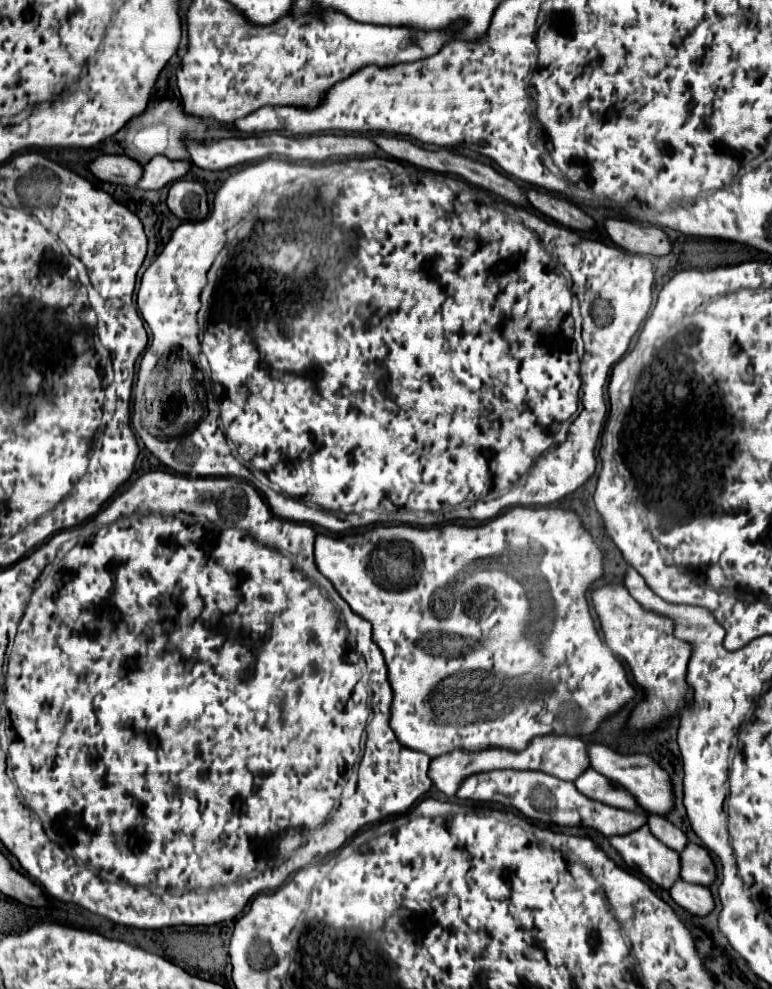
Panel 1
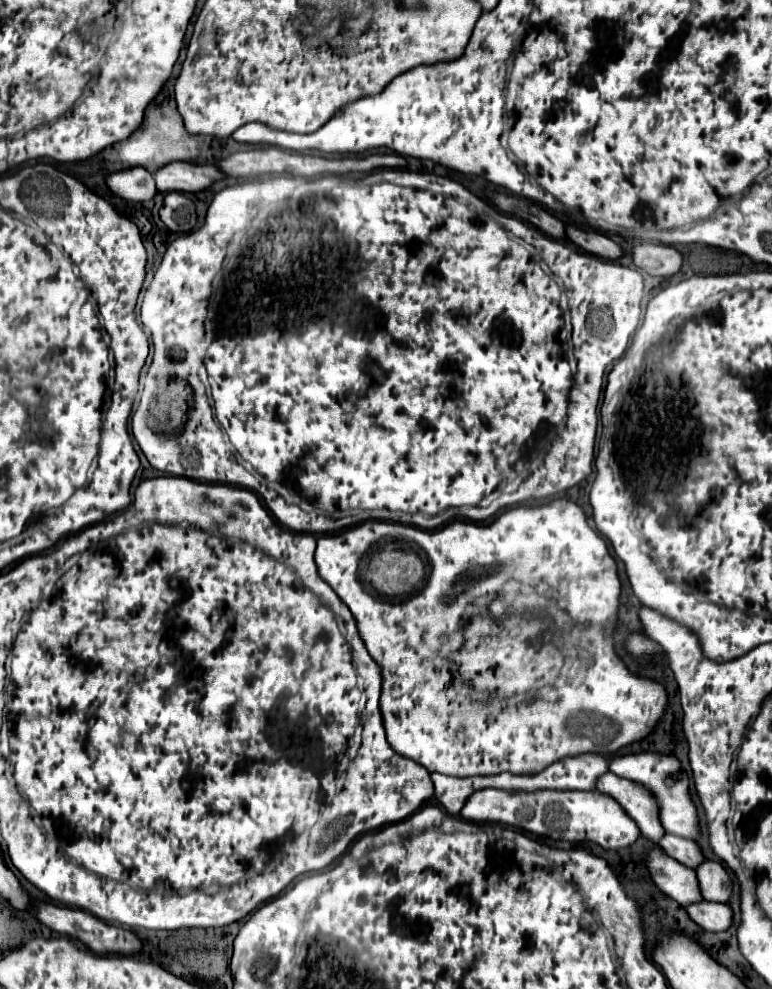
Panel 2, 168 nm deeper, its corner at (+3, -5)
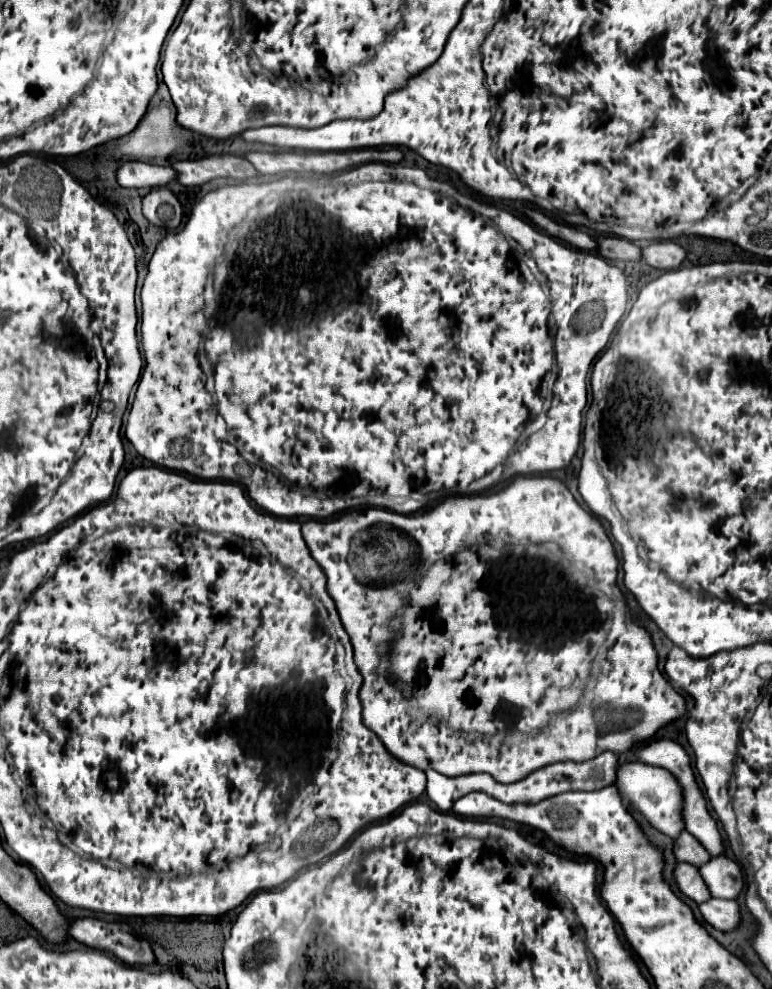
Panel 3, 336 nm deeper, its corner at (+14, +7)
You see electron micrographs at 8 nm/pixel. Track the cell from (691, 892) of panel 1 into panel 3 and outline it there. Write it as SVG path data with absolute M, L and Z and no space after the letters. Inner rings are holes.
M709 899L699 905L703 919L719 931L731 931L739 923L739 905L733 899Z

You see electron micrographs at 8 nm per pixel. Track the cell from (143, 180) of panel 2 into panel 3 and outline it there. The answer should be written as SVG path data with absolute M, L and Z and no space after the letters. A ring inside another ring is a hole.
M127 161L117 169L117 183L121 187L163 187L173 177L173 169L143 161Z

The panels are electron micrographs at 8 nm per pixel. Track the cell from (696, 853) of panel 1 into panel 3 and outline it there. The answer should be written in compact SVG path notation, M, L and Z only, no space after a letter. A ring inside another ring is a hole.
M727 855L711 857L699 867L699 873L711 893L711 897L735 899L743 889L743 875L737 861Z

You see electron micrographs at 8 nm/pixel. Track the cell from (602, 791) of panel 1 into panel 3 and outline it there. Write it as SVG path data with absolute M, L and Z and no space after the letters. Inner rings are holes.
M627 761L627 763L619 765L615 785L619 787L621 797L629 801L629 807L639 811L649 821L651 827L655 827L657 831L661 831L669 837L677 837L677 833L683 831L683 825L681 825L681 787L673 781L673 775L669 775L669 771L657 769L653 765L641 765L637 761L631 761L631 763Z

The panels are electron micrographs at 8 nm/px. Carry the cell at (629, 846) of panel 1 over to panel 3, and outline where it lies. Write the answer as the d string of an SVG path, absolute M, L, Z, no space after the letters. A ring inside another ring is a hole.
M677 863L675 869L673 869L673 879L675 879L679 891L683 895L687 895L689 899L693 899L695 903L707 901L711 897L709 891L705 889L703 881L701 881L699 869L691 863Z

